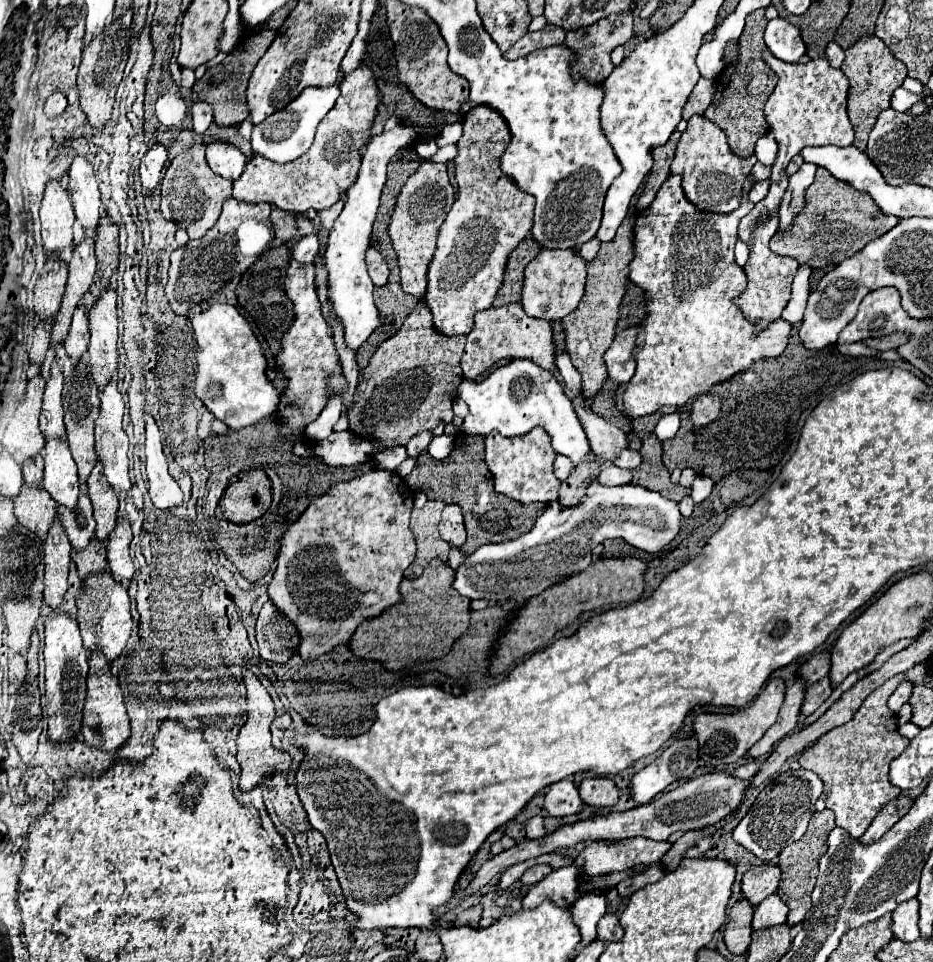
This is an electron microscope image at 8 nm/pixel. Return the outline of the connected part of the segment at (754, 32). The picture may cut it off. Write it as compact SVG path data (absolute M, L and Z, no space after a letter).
M757 10L757 12L747 16L745 30L743 30L743 34L739 38L739 56L731 66L727 66L715 78L717 94L715 94L713 104L703 114L707 120L715 122L719 128L725 130L729 146L739 156L753 154L755 142L763 134L769 132L769 124L767 124L767 120L763 116L763 104L771 96L771 92L773 92L773 88L777 84L777 74L763 60L763 48L765 48L763 30L765 30L765 26L767 26L765 10Z

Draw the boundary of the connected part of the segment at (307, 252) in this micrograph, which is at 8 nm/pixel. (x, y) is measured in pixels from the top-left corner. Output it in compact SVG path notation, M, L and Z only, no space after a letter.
M309 234L303 236L295 246L291 246L291 256L303 264L307 262L315 262L315 258L319 256L319 238L317 234Z

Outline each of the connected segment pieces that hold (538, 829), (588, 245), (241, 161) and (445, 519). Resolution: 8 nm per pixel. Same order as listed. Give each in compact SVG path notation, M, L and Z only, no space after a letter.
M537 814L537 816L533 816L533 818L529 818L529 820L525 822L527 838L539 838L539 836L543 836L543 834L545 834L543 820L545 820L545 818L543 818L541 814Z
M595 238L595 240L585 242L585 244L579 248L579 252L581 252L581 256L583 256L585 260L593 260L595 254L597 254L597 250L599 250L599 246L601 246L601 242Z
M213 142L213 172L227 180L237 180L245 166L245 154L227 142Z
M447 504L441 512L441 522L439 522L439 532L441 538L453 546L461 546L465 542L465 524L463 524L463 514L457 504Z

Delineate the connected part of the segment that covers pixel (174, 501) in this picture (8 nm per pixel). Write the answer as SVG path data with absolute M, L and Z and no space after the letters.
M147 438L145 442L147 454L147 480L149 480L149 496L157 508L173 508L183 504L183 490L177 480L169 474L167 456L163 452L161 438Z

